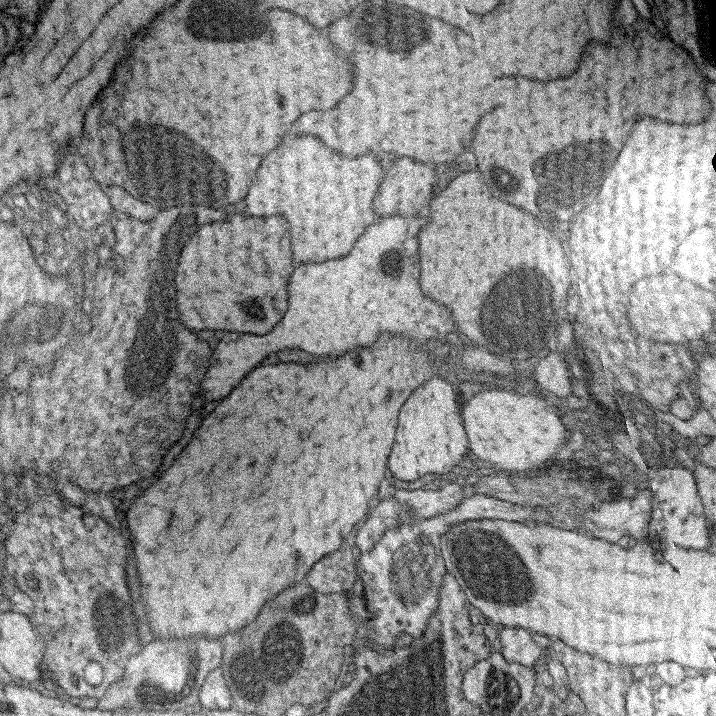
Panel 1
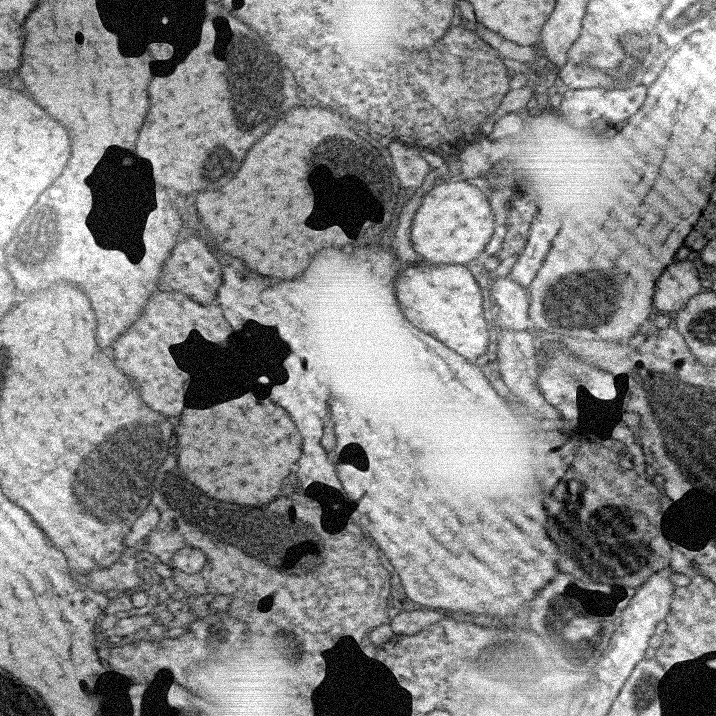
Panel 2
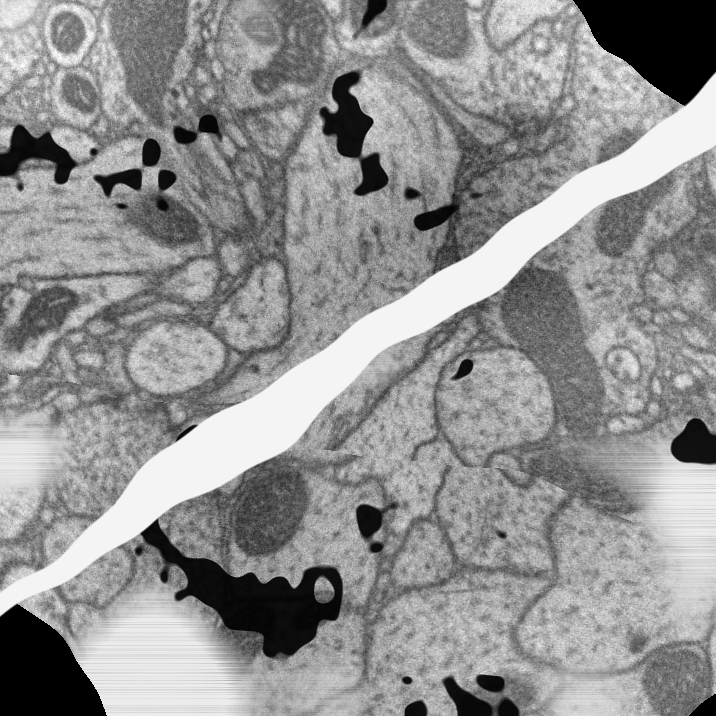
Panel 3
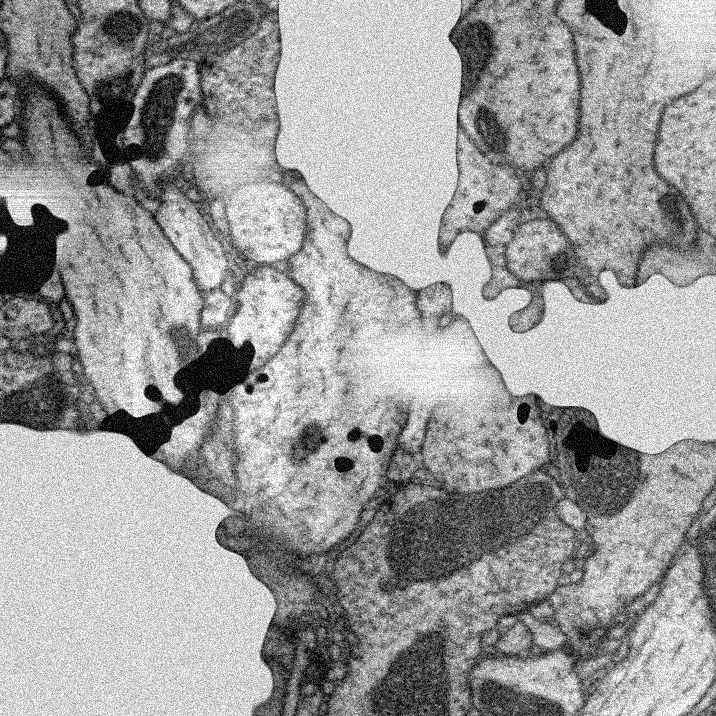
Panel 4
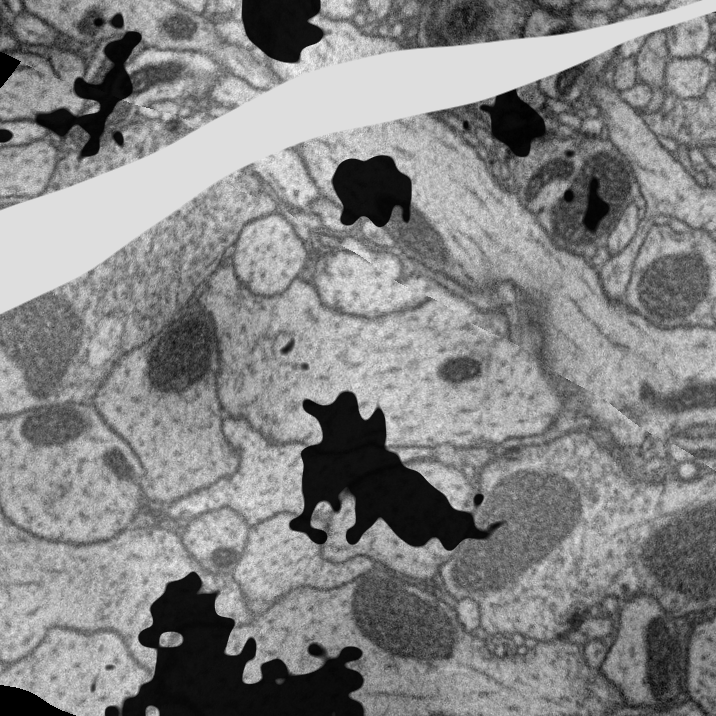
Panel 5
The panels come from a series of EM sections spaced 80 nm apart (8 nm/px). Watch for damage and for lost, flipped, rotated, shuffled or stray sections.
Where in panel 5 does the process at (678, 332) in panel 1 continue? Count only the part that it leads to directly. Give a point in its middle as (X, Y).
(23, 170)

